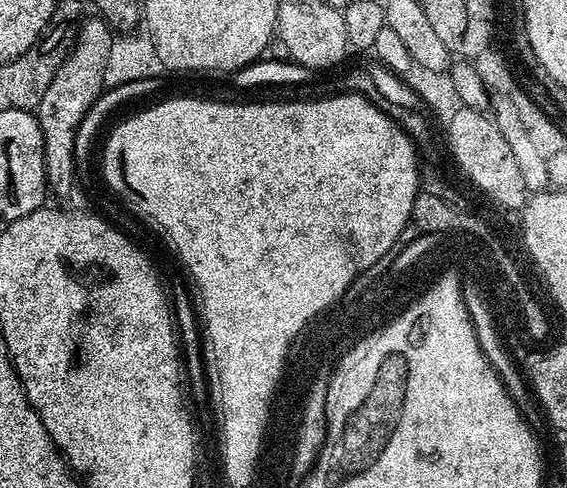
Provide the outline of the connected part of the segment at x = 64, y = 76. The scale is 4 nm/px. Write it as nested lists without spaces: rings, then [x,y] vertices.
[[[86,17],[80,23],[73,50],[62,62],[36,106],[35,115],[42,130],[47,185],[54,195],[67,196],[75,187],[76,136],[84,116],[105,90],[104,67],[114,39],[111,26],[102,17]]]

